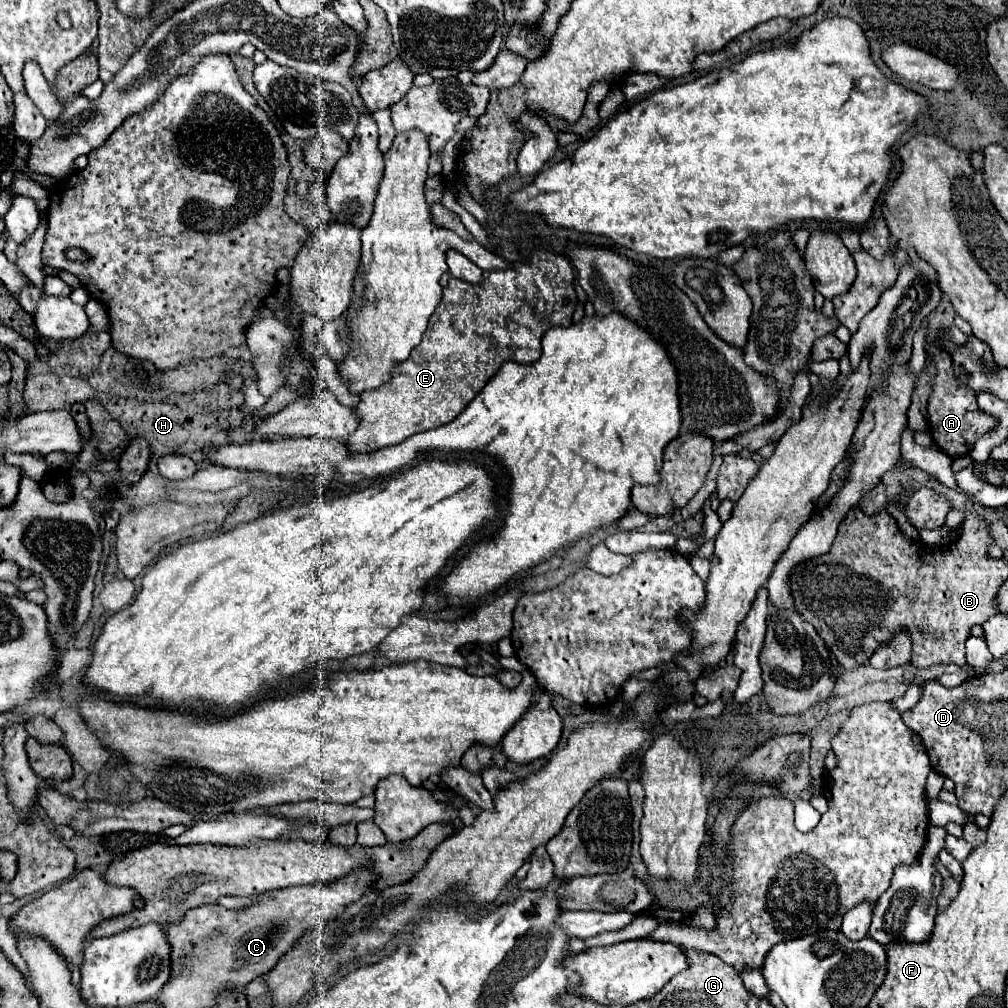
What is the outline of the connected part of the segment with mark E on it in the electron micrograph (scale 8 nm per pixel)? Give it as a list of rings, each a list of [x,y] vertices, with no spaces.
[[[524,222],[518,240],[520,240],[520,252],[526,260],[518,260],[510,264],[510,268],[506,270],[484,272],[484,278],[478,284],[450,278],[442,302],[438,304],[436,312],[430,316],[422,342],[418,344],[418,348],[414,348],[410,360],[396,364],[392,370],[392,378],[386,384],[358,394],[360,402],[352,408],[358,418],[358,428],[344,442],[350,454],[374,452],[382,446],[398,444],[416,432],[452,422],[470,404],[470,400],[484,388],[484,384],[500,370],[498,368],[500,364],[510,360],[518,364],[534,364],[542,356],[540,338],[544,336],[544,332],[548,332],[554,326],[566,328],[572,324],[572,314],[578,304],[574,290],[574,280],[576,280],[574,266],[570,264],[568,258],[560,254],[554,254],[540,246],[530,248],[528,244],[532,242],[532,238],[536,236],[530,224]]]

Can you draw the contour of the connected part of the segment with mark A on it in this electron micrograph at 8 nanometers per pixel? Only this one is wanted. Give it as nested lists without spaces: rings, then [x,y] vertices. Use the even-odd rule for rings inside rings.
[[[934,346],[934,350],[928,348],[928,352],[930,352],[928,358],[930,358],[932,366],[936,368],[936,374],[932,378],[932,392],[928,398],[930,436],[934,438],[934,444],[940,450],[944,450],[948,456],[952,456],[952,458],[966,456],[974,448],[974,442],[996,426],[996,418],[980,412],[978,404],[976,404],[976,392],[966,386],[960,386],[956,382],[954,372],[952,372],[952,358],[946,350],[938,350]]]

